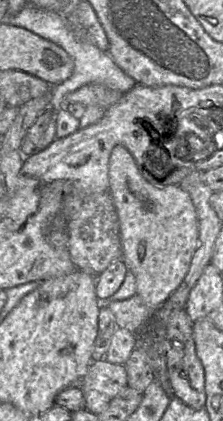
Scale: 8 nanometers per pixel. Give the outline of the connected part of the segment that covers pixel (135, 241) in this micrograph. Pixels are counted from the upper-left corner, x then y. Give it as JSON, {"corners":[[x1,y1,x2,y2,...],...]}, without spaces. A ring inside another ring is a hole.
{"corners":[[121,145,111,151,108,176,119,220,122,260,135,277,136,294,155,310,178,288,190,268,199,238,196,209,190,195,179,185,156,187,149,183]]}

